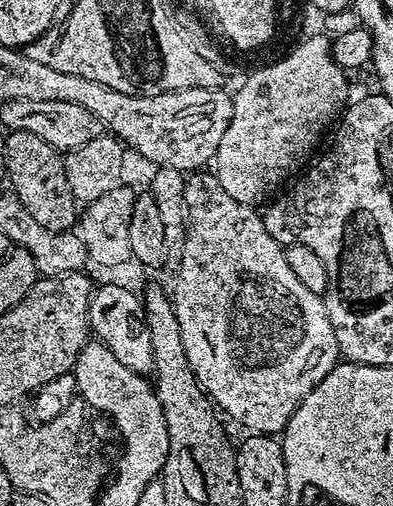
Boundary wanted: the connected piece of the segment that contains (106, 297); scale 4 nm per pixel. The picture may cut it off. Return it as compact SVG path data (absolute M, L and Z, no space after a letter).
M104 284L101 288L99 285L88 298L88 326L91 335L105 344L122 366L141 374L152 372L154 350L150 347L150 330L144 321L144 305L137 293L135 296L120 284Z

